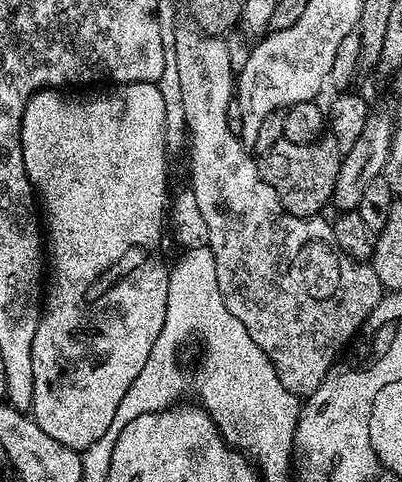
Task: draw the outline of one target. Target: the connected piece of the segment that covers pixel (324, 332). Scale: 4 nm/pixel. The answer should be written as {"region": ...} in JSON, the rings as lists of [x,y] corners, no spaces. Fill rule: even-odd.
{"region":[[[182,25],[176,31],[175,36],[176,67],[179,68],[180,87],[183,90],[183,104],[188,126],[187,153],[189,152],[190,170],[190,183],[188,182],[188,185],[195,194],[200,215],[204,217],[204,223],[207,224],[208,248],[215,256],[215,276],[219,280],[219,292],[223,296],[223,304],[227,304],[227,312],[231,312],[231,316],[235,316],[235,320],[239,320],[239,324],[243,324],[243,328],[247,328],[247,332],[251,335],[251,340],[255,340],[255,344],[259,344],[259,348],[263,348],[263,352],[267,352],[275,372],[279,372],[279,380],[282,382],[283,388],[287,388],[287,392],[298,396],[308,396],[311,392],[315,392],[315,388],[319,388],[319,384],[323,384],[323,376],[327,376],[327,372],[334,362],[342,357],[346,347],[356,339],[361,325],[365,323],[367,316],[375,308],[375,304],[383,297],[383,287],[379,276],[375,276],[375,268],[368,261],[352,258],[350,254],[343,252],[343,248],[339,248],[339,244],[335,240],[333,227],[328,221],[324,222],[324,217],[300,218],[294,214],[288,214],[276,192],[261,179],[261,173],[257,170],[254,155],[246,149],[240,137],[229,127],[230,107],[235,102],[235,69],[231,64],[231,56],[228,55],[228,50],[225,47],[225,38],[215,34],[206,34],[204,30],[196,25],[188,25],[185,27]],[[289,244],[301,244],[299,252],[295,252],[293,256],[299,256],[299,262],[301,262],[301,256],[303,256],[303,266],[299,266],[301,270],[297,272],[297,290],[299,288],[303,290],[303,292],[297,292],[297,298],[301,302],[297,306],[299,308],[303,306],[303,322],[301,322],[303,332],[301,334],[297,334],[297,310],[289,310],[289,288],[291,290],[295,288],[293,284],[289,286]]]}

